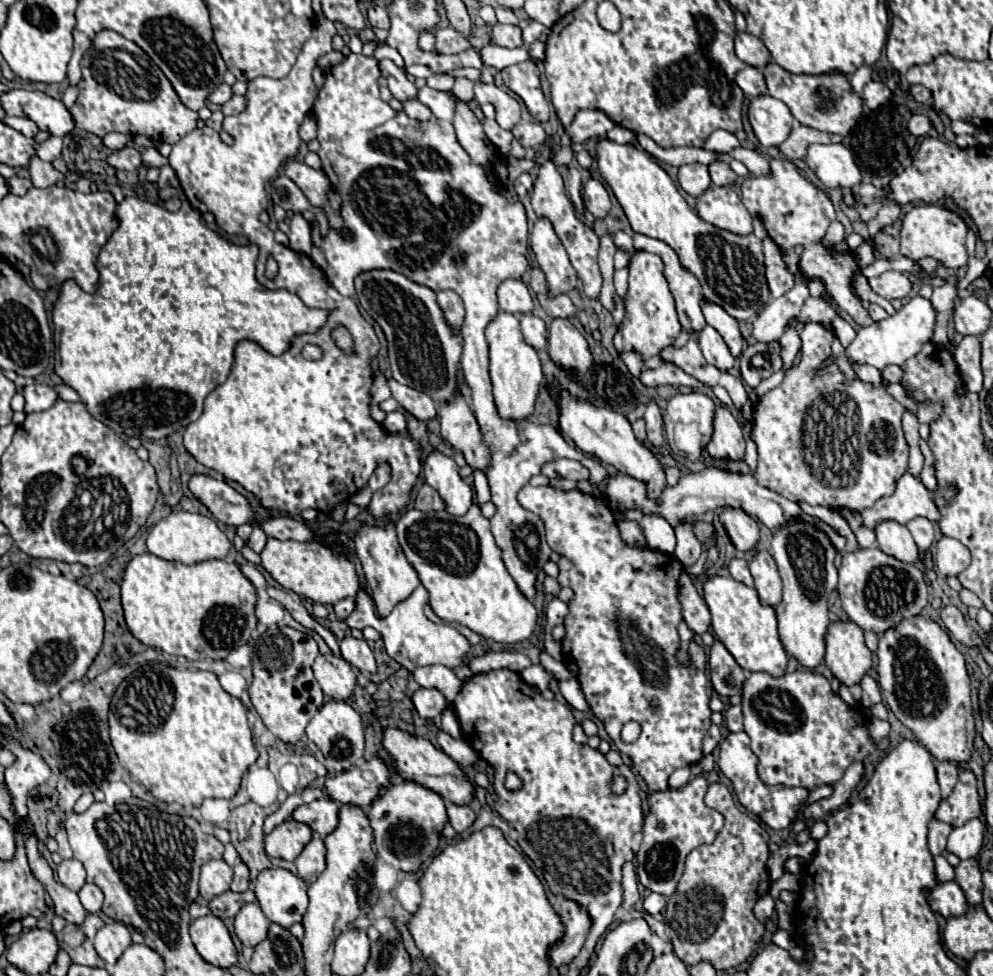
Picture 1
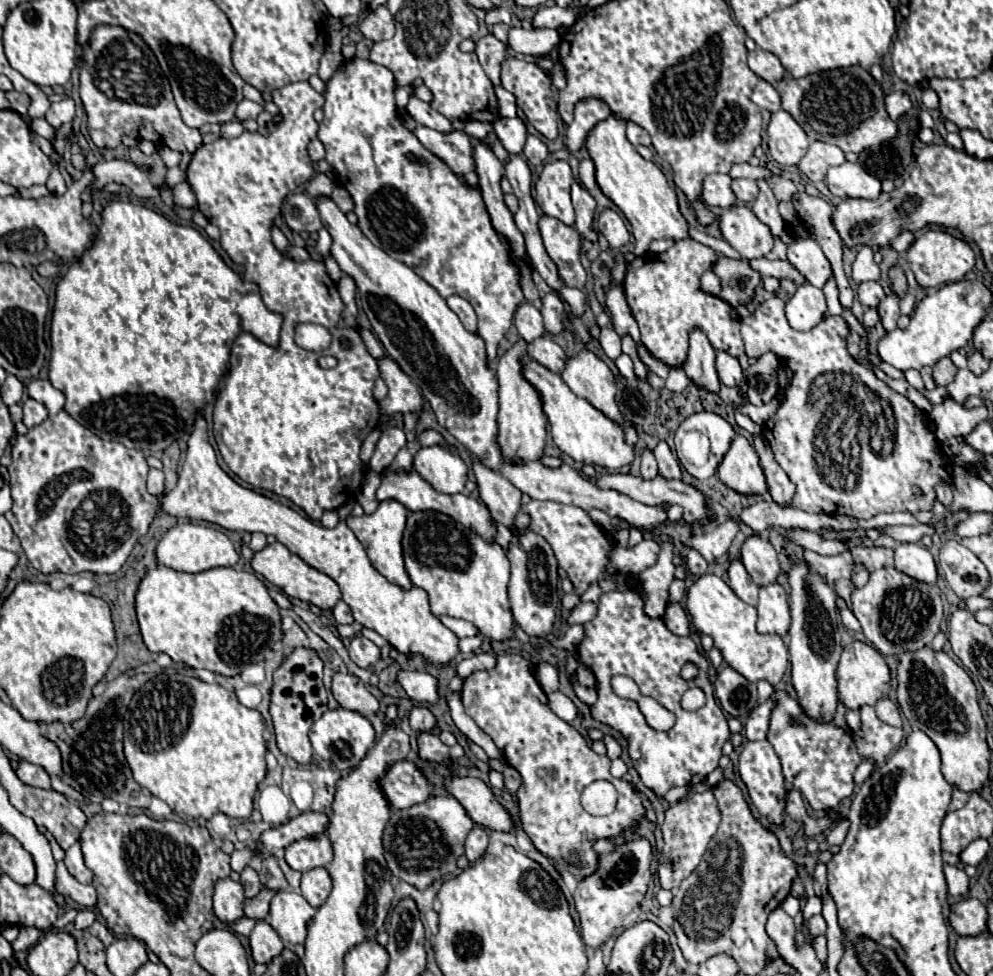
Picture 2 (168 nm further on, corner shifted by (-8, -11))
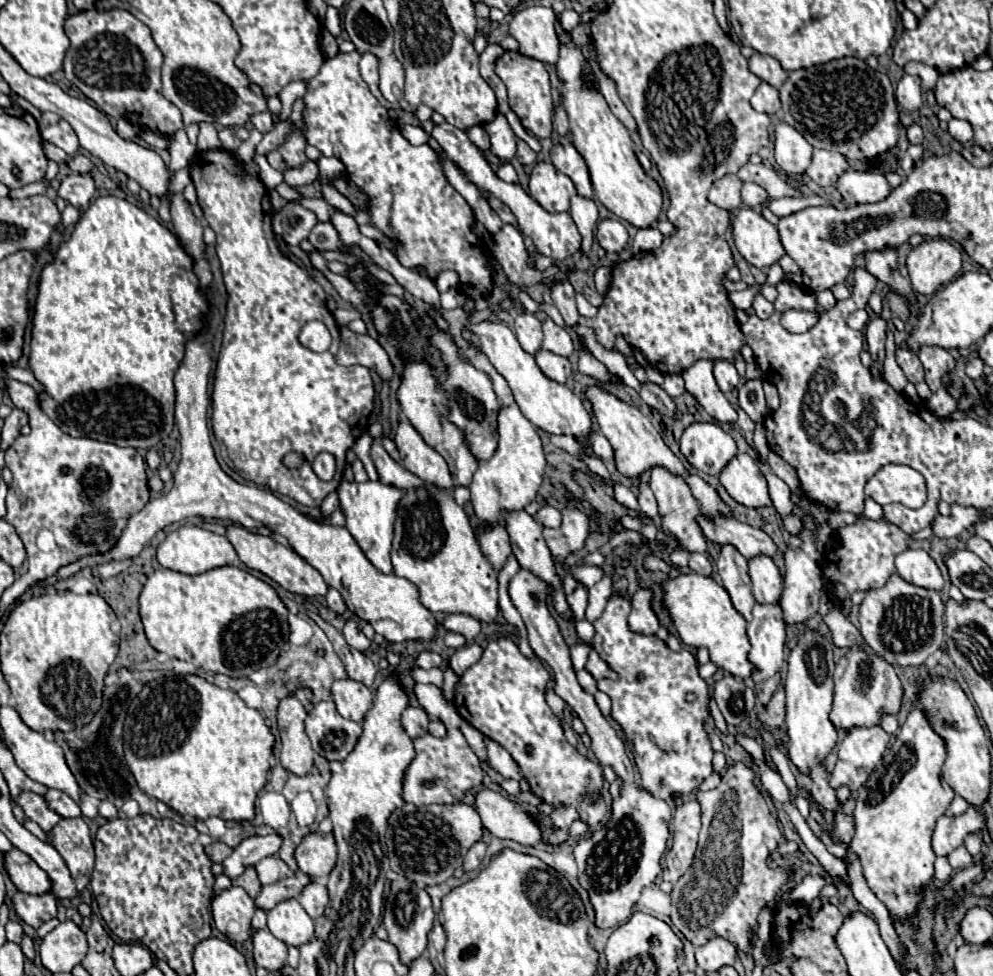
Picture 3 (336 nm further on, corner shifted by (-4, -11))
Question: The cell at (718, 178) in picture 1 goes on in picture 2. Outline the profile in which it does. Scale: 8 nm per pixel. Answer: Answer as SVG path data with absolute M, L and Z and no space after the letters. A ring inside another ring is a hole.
M733 179L731 187L737 195L737 201L741 201L741 203L753 203L759 193L757 181L753 181L753 179Z

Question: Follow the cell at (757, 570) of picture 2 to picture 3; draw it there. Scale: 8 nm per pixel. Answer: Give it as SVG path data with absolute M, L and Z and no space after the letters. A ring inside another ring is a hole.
M755 555L749 561L749 577L757 603L777 603L783 591L783 577L767 555Z

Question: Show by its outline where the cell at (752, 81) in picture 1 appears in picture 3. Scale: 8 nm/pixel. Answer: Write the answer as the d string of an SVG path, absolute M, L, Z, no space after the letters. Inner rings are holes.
M761 83L757 91L751 97L751 107L759 113L775 115L781 111L781 101L779 101L779 91L771 87L769 83Z

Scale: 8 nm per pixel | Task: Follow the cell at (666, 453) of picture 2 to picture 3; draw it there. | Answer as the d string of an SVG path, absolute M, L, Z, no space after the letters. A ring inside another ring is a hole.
M655 465L649 473L649 485L655 493L655 499L659 503L659 513L661 513L661 525L665 531L669 531L681 545L683 549L687 549L689 553L691 551L697 551L697 553L703 553L705 551L705 537L703 537L703 531L701 527L695 523L695 515L699 513L699 507L697 507L697 501L689 489L689 485L685 483L683 477L671 473L669 469L661 467L661 465Z

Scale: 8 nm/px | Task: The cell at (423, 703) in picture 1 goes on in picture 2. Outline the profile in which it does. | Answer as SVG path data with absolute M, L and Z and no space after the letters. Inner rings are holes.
M413 707L411 713L409 713L409 725L413 731L421 733L421 731L433 731L437 721L435 721L435 715L431 713L429 707Z

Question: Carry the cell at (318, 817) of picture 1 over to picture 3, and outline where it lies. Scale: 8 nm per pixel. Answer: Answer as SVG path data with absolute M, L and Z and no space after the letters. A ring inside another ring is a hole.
M271 833L271 835L265 835L265 837L253 835L253 837L243 839L233 849L233 853L223 861L225 875L229 875L231 879L239 877L249 863L257 865L263 857L275 855L281 849L281 845L283 845L283 837L277 835L277 833Z

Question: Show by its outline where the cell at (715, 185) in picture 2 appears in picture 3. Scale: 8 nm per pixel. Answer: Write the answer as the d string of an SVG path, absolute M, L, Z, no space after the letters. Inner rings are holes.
M725 175L711 185L707 197L713 205L727 211L735 211L741 207L739 189L741 189L741 181L737 179L737 175Z

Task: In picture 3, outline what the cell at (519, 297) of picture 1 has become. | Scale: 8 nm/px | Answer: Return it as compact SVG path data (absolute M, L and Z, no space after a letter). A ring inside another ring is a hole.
M521 313L517 319L515 319L515 335L521 343L521 347L535 355L539 349L541 349L541 341L543 341L543 331L541 331L541 321L531 315L531 313Z

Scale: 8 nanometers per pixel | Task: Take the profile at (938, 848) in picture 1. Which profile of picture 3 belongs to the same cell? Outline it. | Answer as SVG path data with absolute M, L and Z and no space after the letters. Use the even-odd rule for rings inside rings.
M957 847L953 853L947 855L947 859L949 859L949 865L951 865L955 871L969 867L971 861L973 861L973 857L969 855L969 851L967 851L965 847Z

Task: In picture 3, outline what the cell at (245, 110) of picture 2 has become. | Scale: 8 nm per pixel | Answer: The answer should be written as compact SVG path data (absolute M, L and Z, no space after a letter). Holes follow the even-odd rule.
M265 111L265 113L255 113L251 115L251 123L263 133L263 131L269 131L273 127L273 121L271 121L271 113Z

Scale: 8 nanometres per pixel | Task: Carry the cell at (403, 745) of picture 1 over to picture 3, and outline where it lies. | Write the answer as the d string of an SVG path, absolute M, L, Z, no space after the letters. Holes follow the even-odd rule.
M491 789L475 793L475 811L483 827L499 839L513 839L521 845L537 845L541 841L541 831L533 817L525 813L519 803Z

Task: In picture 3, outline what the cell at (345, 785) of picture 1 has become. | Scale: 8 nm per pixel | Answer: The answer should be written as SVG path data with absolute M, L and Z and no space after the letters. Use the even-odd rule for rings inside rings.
M415 687L415 697L419 705L427 713L435 713L447 727L447 737L437 739L433 735L423 735L413 741L415 745L415 759L409 763L403 779L403 799L407 803L413 803L417 807L431 805L431 803L455 803L463 797L463 793L475 785L481 783L483 771L479 767L479 759L465 741L465 737L459 731L459 725L463 723L461 715L455 707L449 707L443 699L443 693L437 687Z

